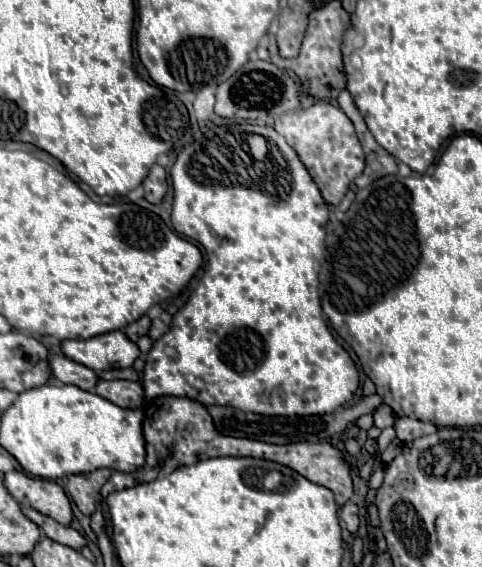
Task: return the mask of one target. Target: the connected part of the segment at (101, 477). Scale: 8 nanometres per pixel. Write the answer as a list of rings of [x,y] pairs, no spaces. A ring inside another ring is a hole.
[[[94,470],[90,474],[68,476],[66,490],[82,514],[90,516],[96,510],[96,500],[100,496],[100,488],[108,480],[108,476],[110,476],[110,470]]]

